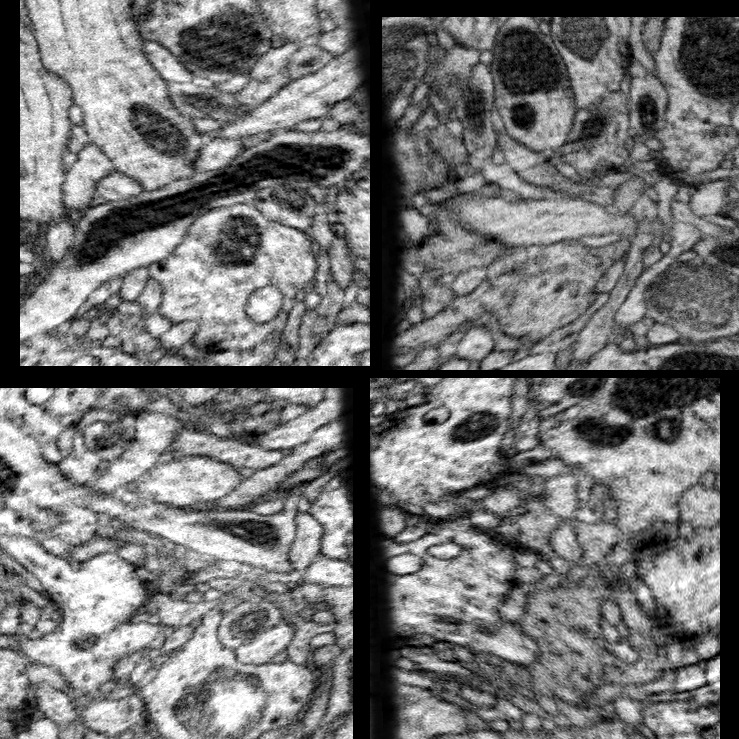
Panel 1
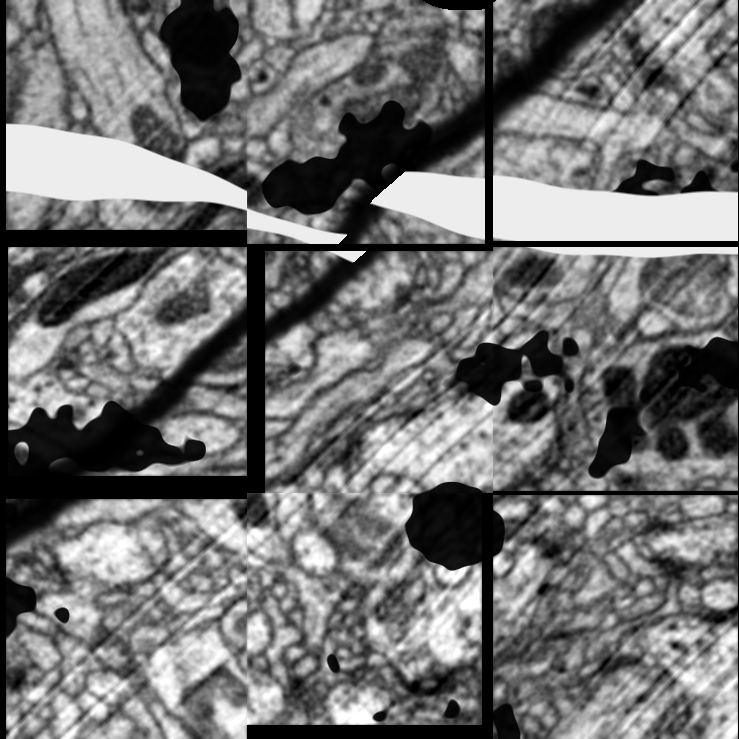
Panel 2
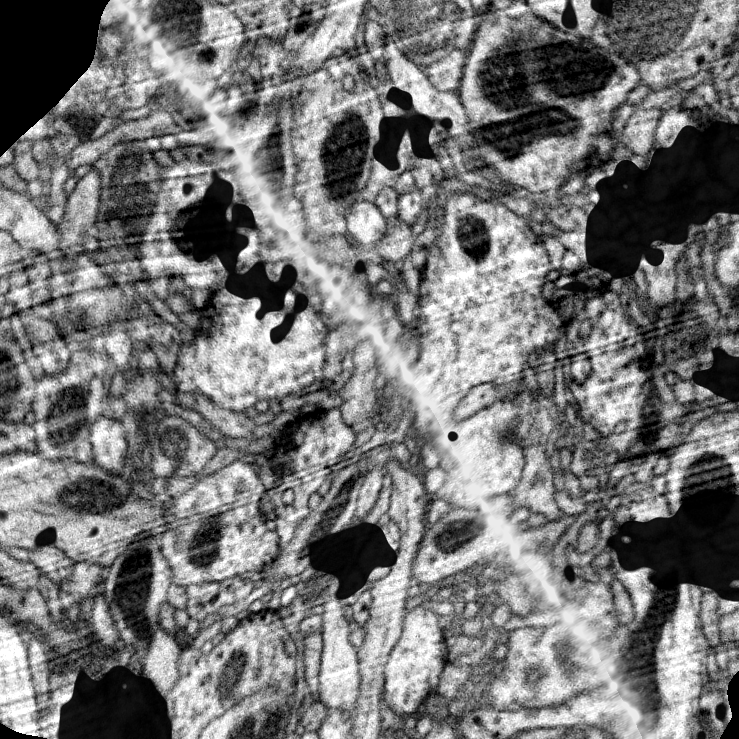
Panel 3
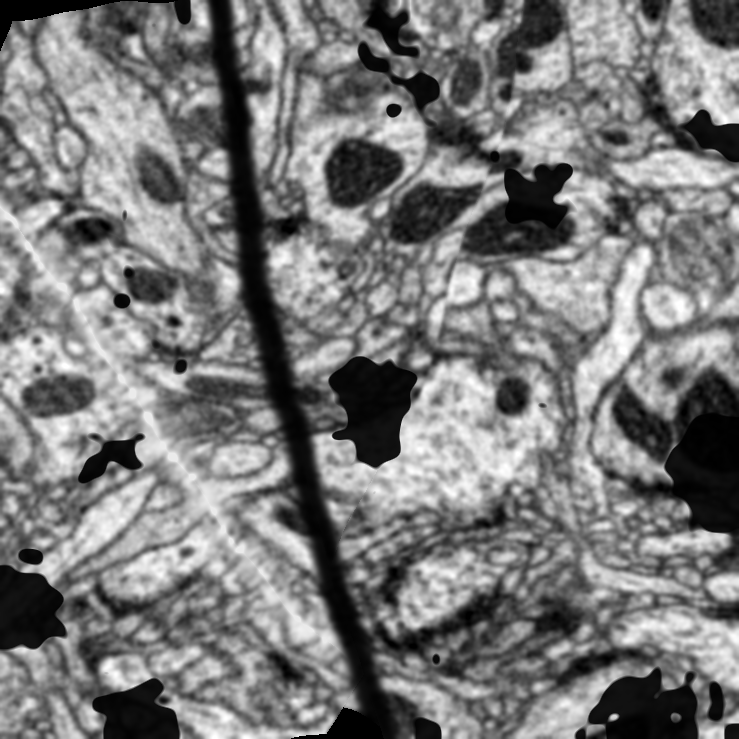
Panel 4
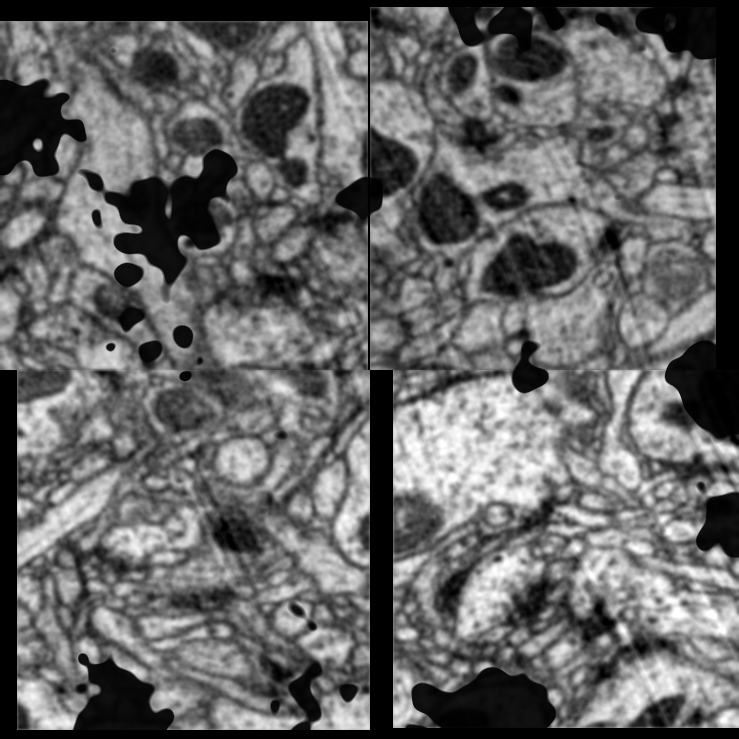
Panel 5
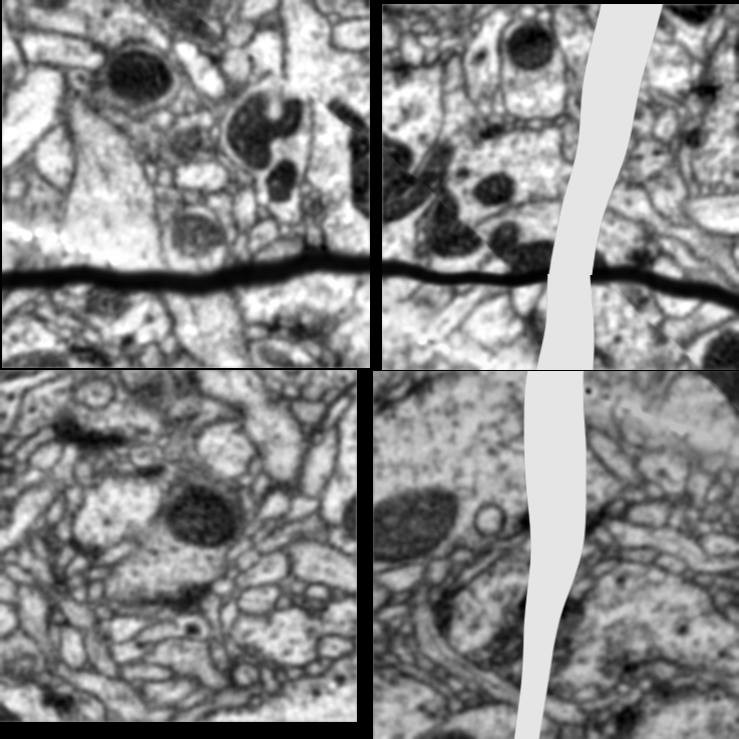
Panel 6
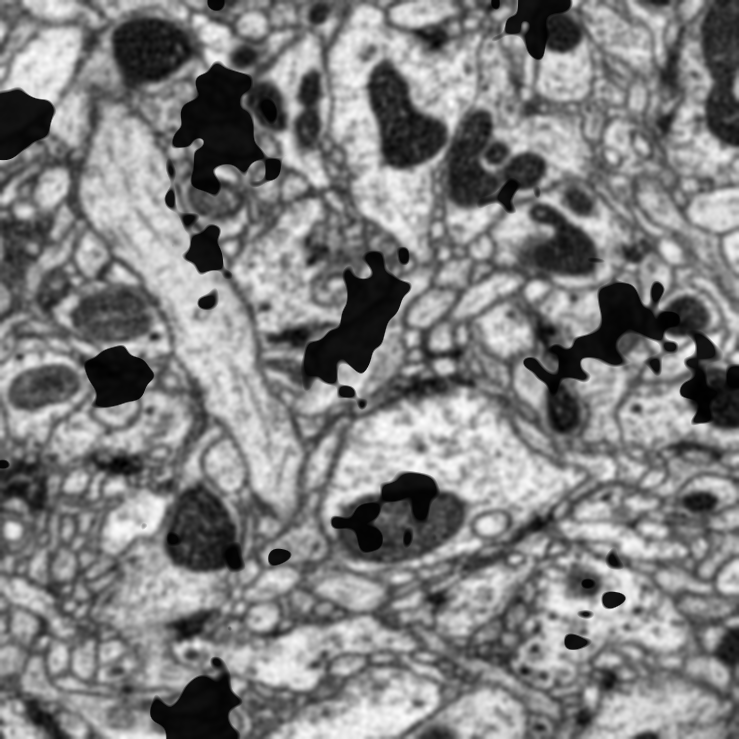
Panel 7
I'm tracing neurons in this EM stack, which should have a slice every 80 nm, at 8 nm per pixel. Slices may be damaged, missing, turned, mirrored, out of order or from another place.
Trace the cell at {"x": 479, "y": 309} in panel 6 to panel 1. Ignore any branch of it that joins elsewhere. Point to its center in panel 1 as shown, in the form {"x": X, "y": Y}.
{"x": 474, "y": 346}

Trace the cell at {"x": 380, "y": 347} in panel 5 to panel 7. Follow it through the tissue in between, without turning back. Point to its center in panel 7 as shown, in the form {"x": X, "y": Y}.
{"x": 436, "y": 305}

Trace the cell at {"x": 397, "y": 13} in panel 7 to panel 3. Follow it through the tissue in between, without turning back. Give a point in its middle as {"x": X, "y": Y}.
{"x": 83, "y": 203}

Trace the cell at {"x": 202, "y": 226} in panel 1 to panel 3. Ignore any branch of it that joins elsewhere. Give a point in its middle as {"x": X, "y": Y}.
{"x": 216, "y": 538}

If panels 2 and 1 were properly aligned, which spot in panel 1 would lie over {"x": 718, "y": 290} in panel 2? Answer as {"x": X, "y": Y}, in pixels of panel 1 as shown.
{"x": 729, "y": 305}

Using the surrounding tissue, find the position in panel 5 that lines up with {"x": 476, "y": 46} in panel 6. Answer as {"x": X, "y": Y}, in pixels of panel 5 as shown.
{"x": 462, "y": 55}

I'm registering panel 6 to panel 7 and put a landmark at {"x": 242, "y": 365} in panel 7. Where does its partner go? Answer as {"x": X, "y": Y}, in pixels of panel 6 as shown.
{"x": 246, "y": 358}

